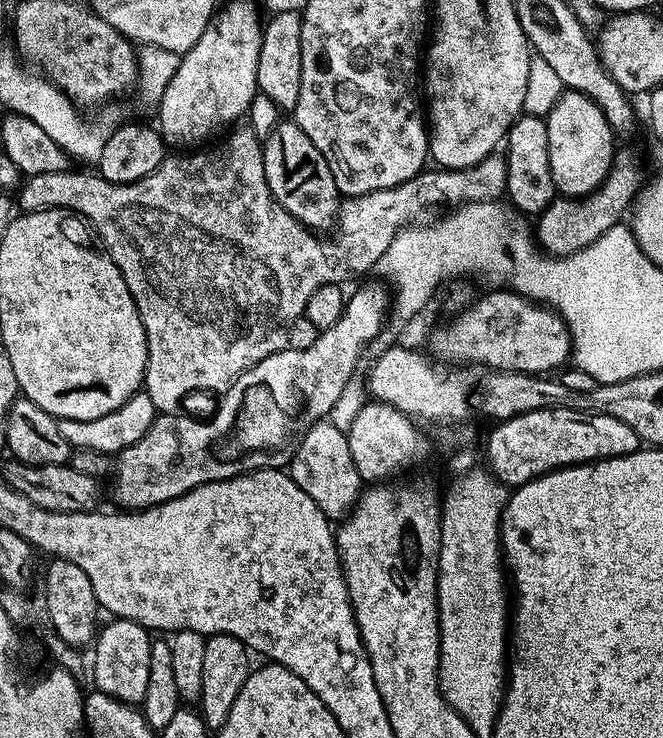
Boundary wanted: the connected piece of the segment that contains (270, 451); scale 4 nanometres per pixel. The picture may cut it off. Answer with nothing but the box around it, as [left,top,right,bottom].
[111,284,390,510]

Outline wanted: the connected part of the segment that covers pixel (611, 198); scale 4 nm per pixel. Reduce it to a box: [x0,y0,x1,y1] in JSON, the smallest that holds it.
[534,151,642,256]

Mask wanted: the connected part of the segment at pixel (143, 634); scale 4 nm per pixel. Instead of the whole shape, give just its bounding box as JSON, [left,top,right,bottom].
[92,619,153,706]

